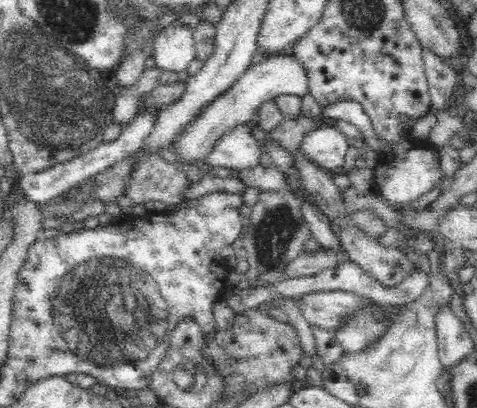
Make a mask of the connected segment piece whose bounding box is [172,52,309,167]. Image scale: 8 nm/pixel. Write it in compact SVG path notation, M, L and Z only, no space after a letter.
M270 54L259 56L238 78L225 96L220 96L208 109L205 109L196 122L192 122L174 142L174 151L180 153L176 161L180 167L188 164L193 158L205 161L209 148L217 138L236 123L248 123L254 117L260 104L283 95L295 95L300 98L309 92L308 75L302 61L293 54Z

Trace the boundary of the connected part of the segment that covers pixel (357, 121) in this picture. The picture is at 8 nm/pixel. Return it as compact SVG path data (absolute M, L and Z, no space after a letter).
M342 98L340 102L322 106L320 112L325 118L344 120L354 124L360 130L360 134L362 134L367 146L370 146L370 149L374 150L374 152L379 153L383 149L383 144L377 138L371 120L360 102L356 102L352 98Z

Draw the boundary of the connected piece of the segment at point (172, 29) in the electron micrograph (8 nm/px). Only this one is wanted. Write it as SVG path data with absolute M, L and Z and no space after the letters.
M175 22L160 30L153 38L150 55L160 72L184 72L195 58L188 26Z

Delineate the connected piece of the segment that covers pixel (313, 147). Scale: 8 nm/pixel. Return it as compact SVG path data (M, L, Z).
M322 124L310 129L303 136L300 147L316 165L331 173L344 164L345 155L351 152L346 135L332 124Z

